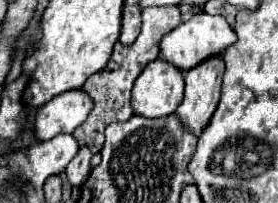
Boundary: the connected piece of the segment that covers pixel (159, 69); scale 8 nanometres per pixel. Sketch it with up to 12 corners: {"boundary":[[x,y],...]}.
{"boundary":[[164,59],[146,65],[132,109],[146,117],[176,111],[184,73]]}

